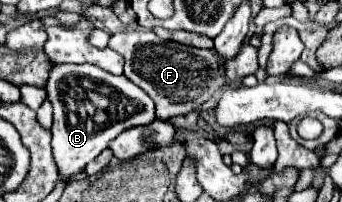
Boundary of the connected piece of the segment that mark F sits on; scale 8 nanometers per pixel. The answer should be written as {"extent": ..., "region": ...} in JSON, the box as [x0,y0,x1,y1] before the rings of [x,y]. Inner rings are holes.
{"extent":[109,30,227,120],"region":[[[135,30],[135,32],[119,32],[113,34],[109,40],[109,48],[119,52],[125,58],[125,76],[135,82],[139,88],[143,88],[153,100],[157,100],[157,118],[159,120],[169,120],[179,114],[189,114],[197,110],[201,104],[207,102],[207,90],[213,86],[221,88],[227,84],[227,68],[217,56],[215,50],[201,50],[201,48],[191,48],[183,46],[177,42],[161,42],[151,30]]]}

